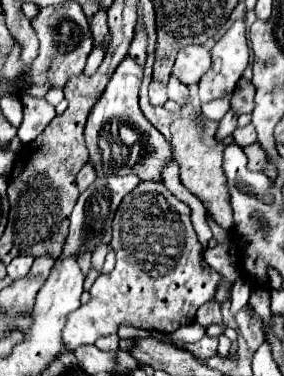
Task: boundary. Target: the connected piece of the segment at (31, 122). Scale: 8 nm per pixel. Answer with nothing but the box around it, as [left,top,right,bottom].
[17,96,55,143]

